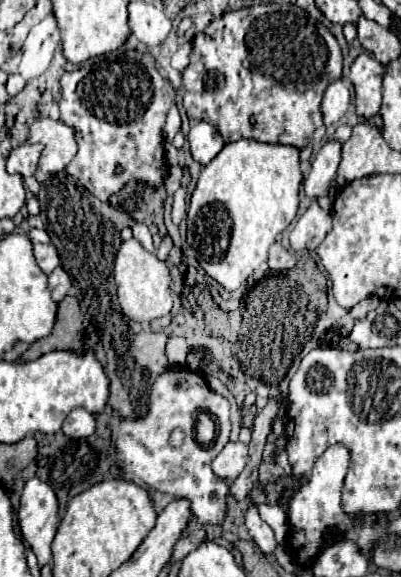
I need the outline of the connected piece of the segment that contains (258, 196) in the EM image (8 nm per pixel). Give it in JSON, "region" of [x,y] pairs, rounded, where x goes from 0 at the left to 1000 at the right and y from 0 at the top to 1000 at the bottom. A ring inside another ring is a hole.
{"region":[[[591,241],[566,248],[546,269],[501,293],[491,324],[476,338],[466,373],[466,421],[491,435],[491,452],[521,480],[551,490],[561,501],[586,504],[606,487],[626,480],[626,470],[666,452],[666,432],[691,418],[706,397],[741,373],[746,324],[746,258],[731,251],[671,251],[631,241]]]}

